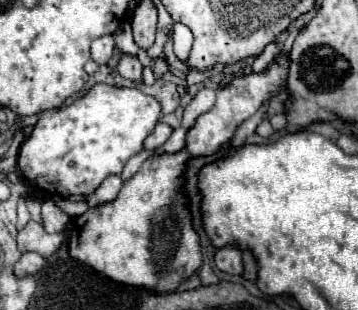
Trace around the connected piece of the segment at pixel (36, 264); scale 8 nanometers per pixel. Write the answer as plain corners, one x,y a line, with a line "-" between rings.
25,251
19,261
17,261
17,277
29,277
29,275
35,275
39,273
39,269
45,265
43,257
37,255
37,253
31,253
31,251

